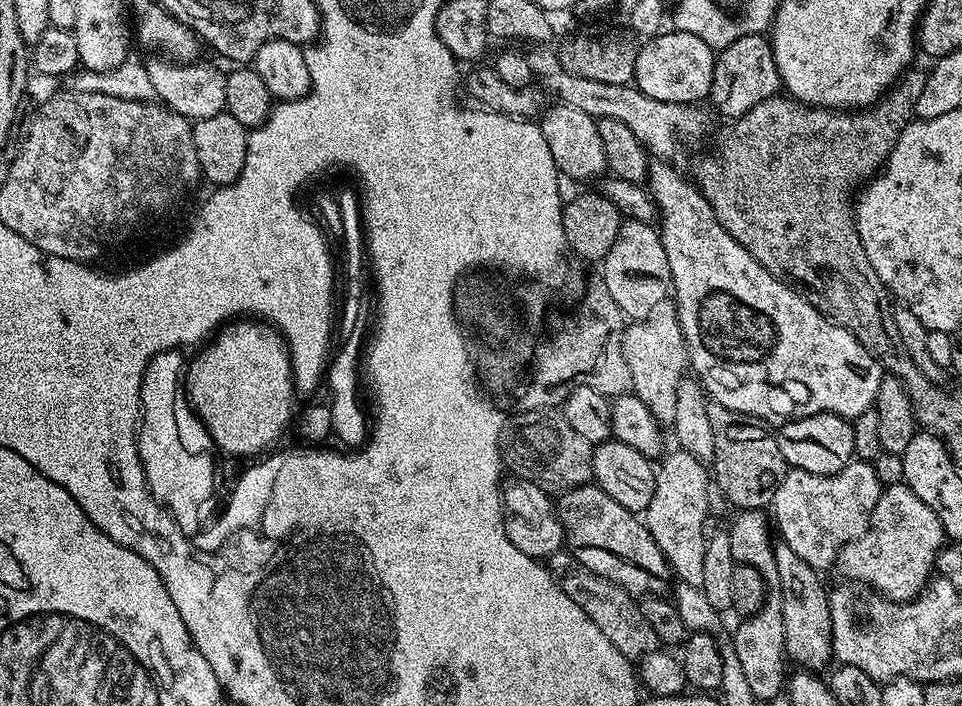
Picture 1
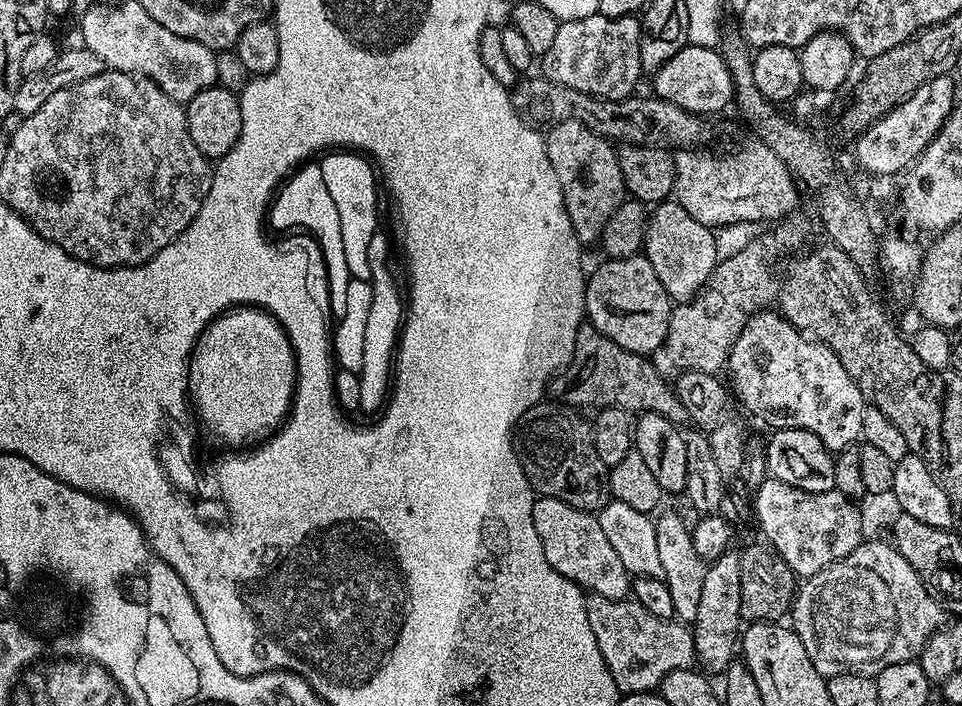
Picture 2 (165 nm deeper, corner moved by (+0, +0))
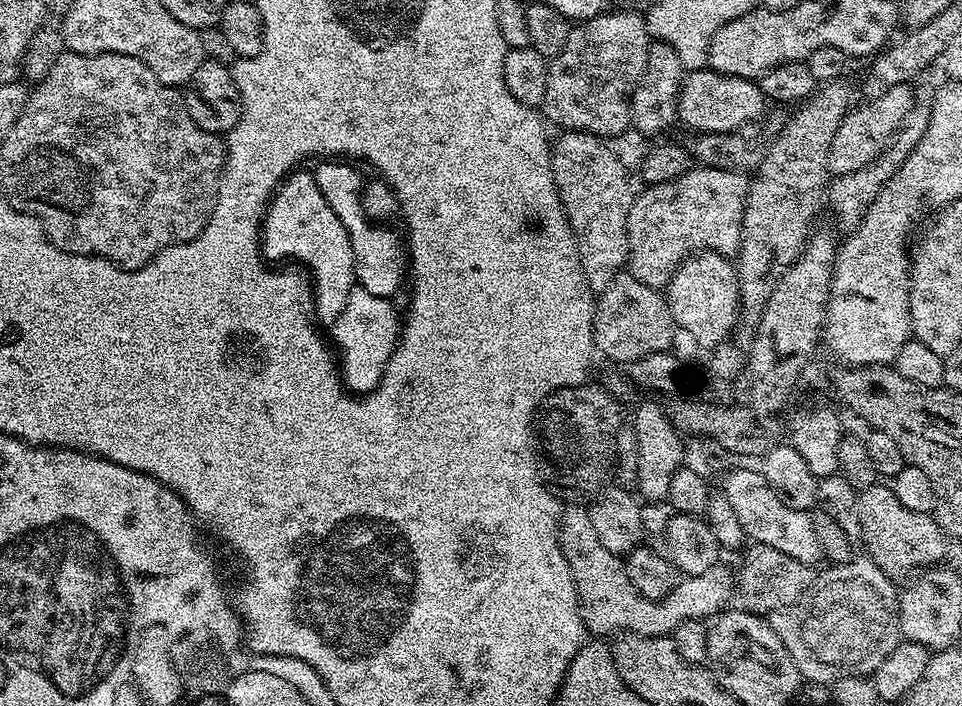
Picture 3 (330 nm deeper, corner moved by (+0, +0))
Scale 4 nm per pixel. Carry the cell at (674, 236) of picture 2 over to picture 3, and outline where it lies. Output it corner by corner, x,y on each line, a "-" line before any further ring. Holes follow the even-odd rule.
707,250
689,256
668,284
666,299
677,329
683,335
685,332
705,350
717,348
733,335
740,315
740,283
733,261

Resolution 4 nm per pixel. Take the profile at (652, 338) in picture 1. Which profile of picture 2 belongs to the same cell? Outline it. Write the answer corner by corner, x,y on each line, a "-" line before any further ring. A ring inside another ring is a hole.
788,214
782,222
771,225
769,232
719,261
712,277
690,300
677,303
668,323
668,333
650,359
661,376
675,378
685,370
703,372
720,370
727,365
728,354
747,317
771,309
780,295
781,281
776,280
768,260
776,260
796,248
808,236
808,224
800,214

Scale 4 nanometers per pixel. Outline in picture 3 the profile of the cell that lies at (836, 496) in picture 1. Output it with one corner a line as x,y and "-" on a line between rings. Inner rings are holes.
734,469
724,480
722,494
726,502
734,506
734,514
738,514
738,522
742,522
742,530
749,541
774,546
774,550
782,550
782,554
790,554
790,558
798,558
798,562
809,566
815,565
816,559
821,559
818,524
811,520
808,512
786,506
784,497
766,482
763,471

